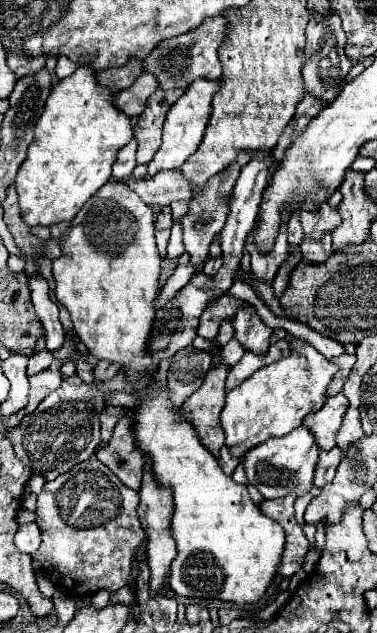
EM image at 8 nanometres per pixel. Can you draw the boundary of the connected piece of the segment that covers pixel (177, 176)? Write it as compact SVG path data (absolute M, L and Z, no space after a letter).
M162 170L152 178L124 180L148 206L170 206L174 200L192 200L192 184L180 170Z

